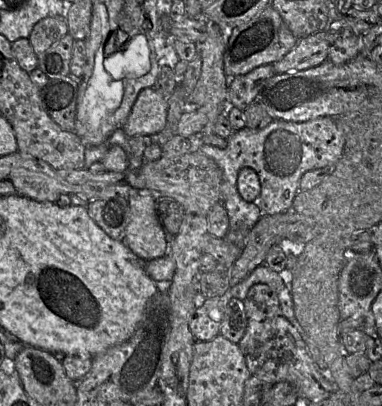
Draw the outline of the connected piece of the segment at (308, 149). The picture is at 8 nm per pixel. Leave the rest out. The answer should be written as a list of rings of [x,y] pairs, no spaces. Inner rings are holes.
[[[327,116],[306,122],[273,120],[261,130],[245,126],[231,134],[225,148],[202,145],[197,151],[214,160],[222,172],[222,202],[228,213],[230,231],[235,231],[250,230],[263,214],[290,210],[302,175],[309,170],[335,166],[343,149],[343,133],[335,118]],[[244,167],[253,169],[259,177],[260,195],[253,202],[245,201],[237,189],[238,172]]]

